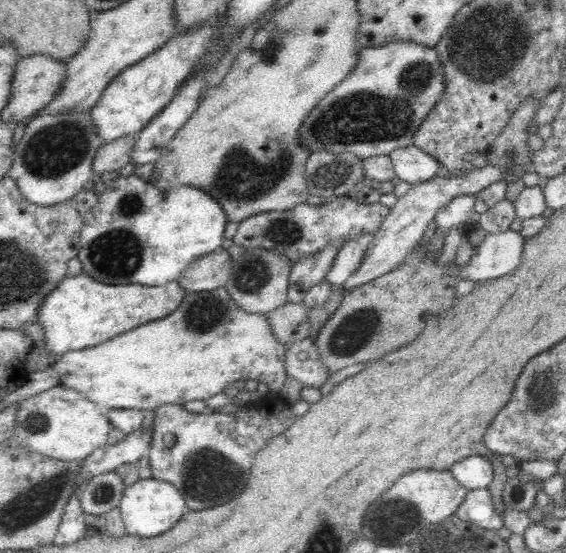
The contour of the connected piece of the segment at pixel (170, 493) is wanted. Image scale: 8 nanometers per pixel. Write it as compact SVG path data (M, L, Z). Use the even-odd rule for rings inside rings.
M154 478L138 479L125 487L123 497L117 506L128 535L155 537L168 531L188 511L184 498L178 489L167 481Z

